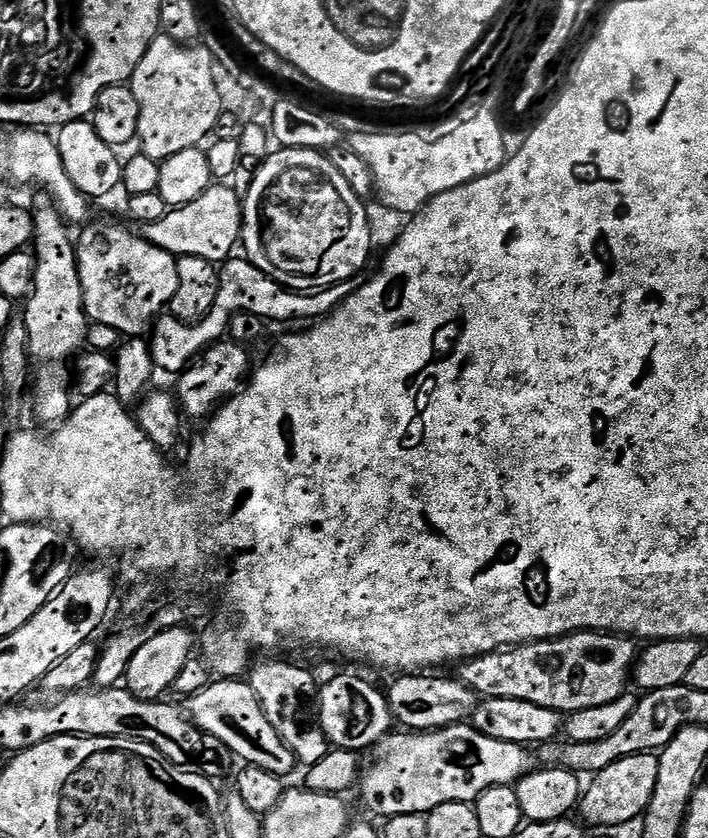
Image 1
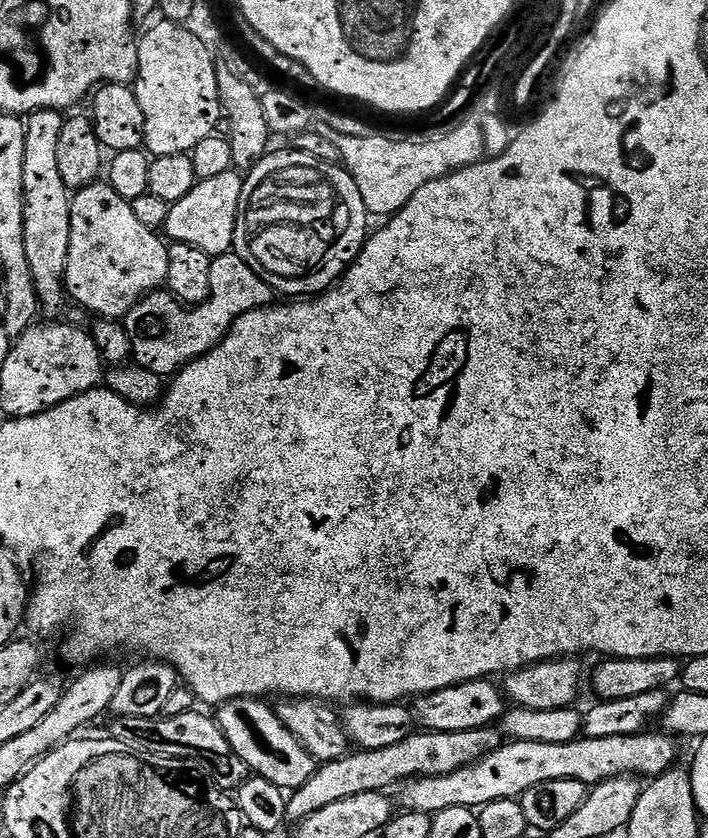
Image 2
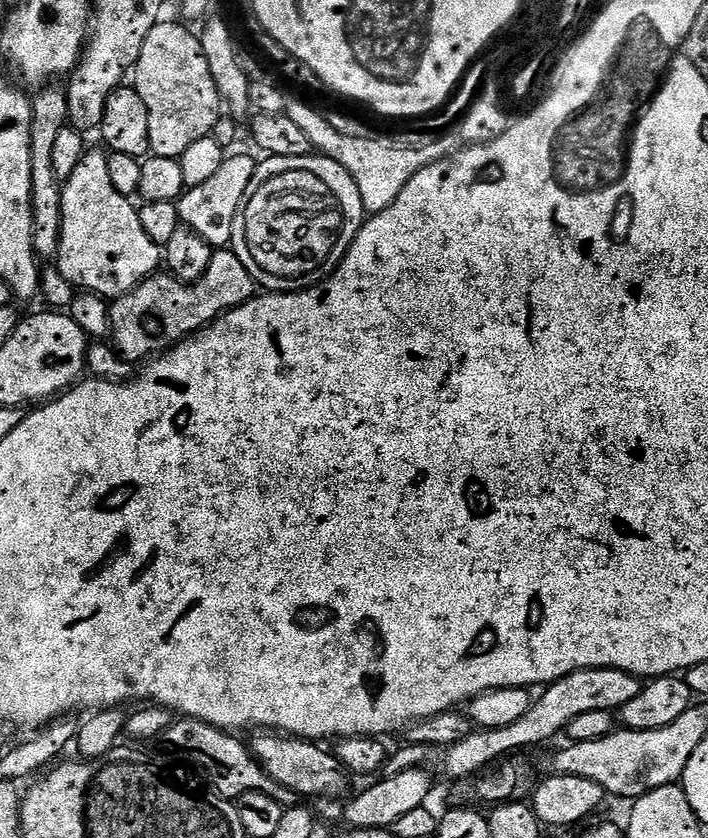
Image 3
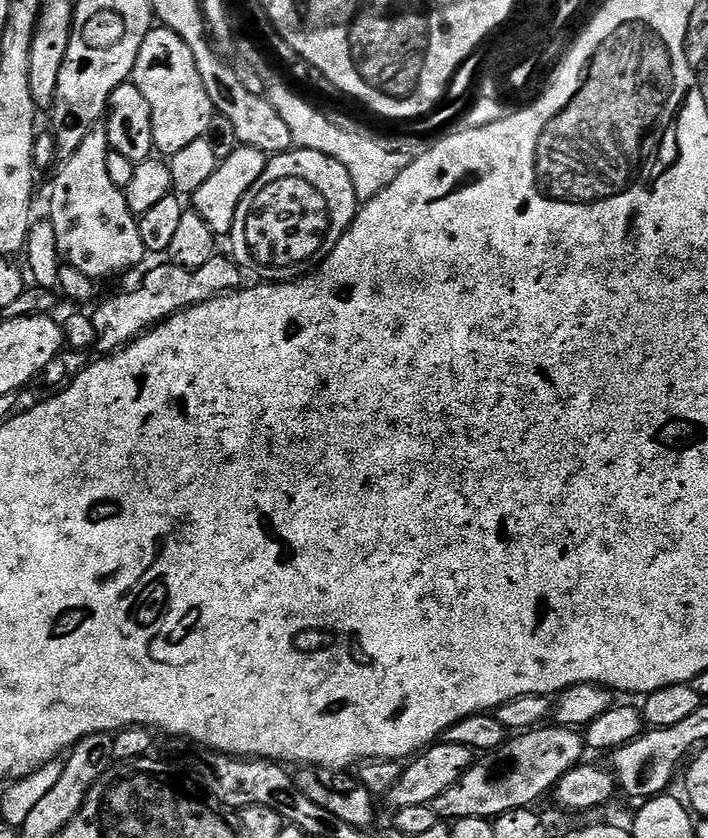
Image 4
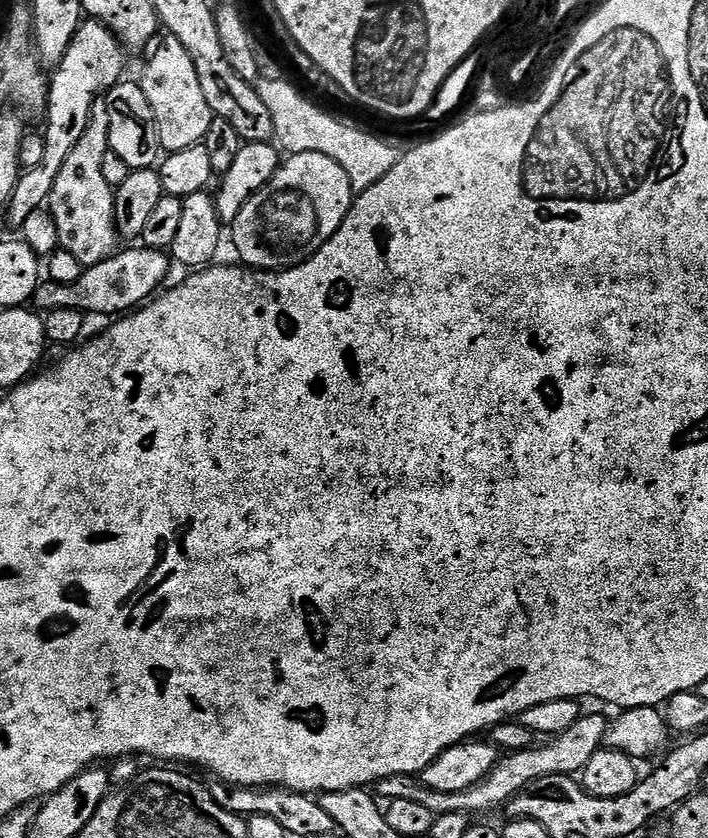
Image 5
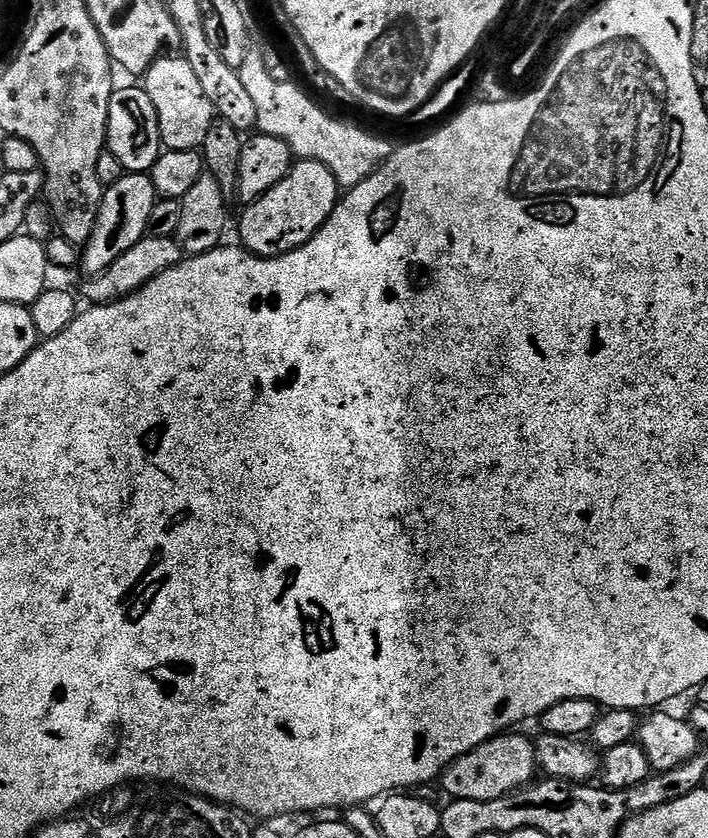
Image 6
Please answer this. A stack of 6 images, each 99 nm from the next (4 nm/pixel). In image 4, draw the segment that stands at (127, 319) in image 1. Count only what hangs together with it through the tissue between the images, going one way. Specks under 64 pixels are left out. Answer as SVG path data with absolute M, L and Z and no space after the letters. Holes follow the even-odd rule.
M98 126L90 134L86 134L82 146L78 146L78 150L74 150L74 154L61 163L64 165L60 169L55 169L57 172L52 180L52 201L46 212L47 219L52 221L54 233L57 234L59 259L95 282L100 282L103 276L108 276L111 272L124 272L146 259L142 234L138 234L138 217L132 213L122 189L114 186L108 173L106 154L109 151L107 127Z

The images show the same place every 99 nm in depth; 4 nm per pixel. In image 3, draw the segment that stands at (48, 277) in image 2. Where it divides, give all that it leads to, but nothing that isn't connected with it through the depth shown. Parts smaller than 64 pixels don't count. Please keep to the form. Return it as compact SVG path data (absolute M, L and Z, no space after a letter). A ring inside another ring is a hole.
M44 86L31 97L30 170L32 171L32 249L37 257L55 257L60 245L60 190L62 181L54 174L54 142L68 124L68 94L63 87Z

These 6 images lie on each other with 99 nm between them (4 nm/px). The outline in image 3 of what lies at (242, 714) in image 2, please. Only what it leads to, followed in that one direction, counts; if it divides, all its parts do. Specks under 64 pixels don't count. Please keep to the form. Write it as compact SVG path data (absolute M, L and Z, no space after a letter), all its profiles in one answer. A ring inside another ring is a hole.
M256 734L250 740L250 751L264 768L264 773L283 788L289 788L297 797L349 795L349 773L340 765L340 759L327 747L311 740L301 740L287 734Z

